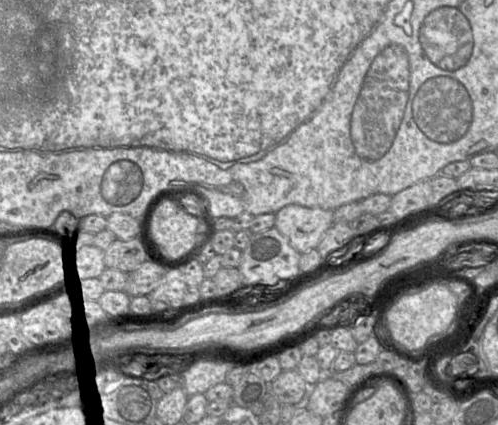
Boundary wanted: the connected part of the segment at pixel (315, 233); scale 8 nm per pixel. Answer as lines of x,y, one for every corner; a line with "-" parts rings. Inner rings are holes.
287,205
275,214
275,228
303,254
316,249
334,224
334,210

